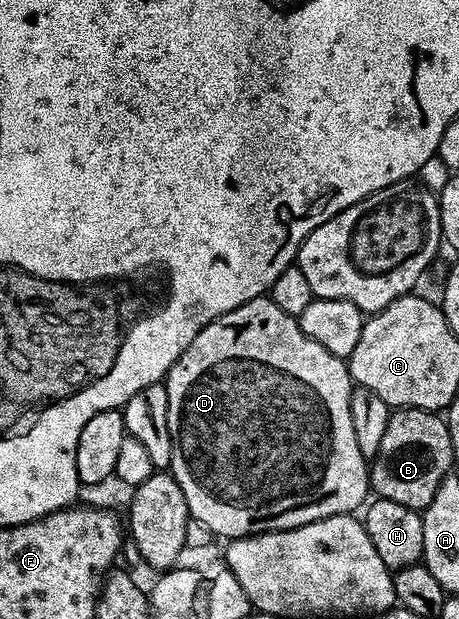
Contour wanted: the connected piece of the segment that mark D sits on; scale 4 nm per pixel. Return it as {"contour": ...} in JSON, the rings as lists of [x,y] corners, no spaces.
{"contour":[[[271,296],[250,299],[242,303],[242,307],[234,307],[234,311],[226,311],[226,315],[202,327],[202,331],[198,331],[190,347],[186,347],[186,351],[182,351],[180,358],[168,368],[168,376],[162,383],[166,387],[168,400],[166,423],[170,423],[172,444],[170,472],[178,487],[182,487],[182,495],[186,495],[189,518],[204,524],[217,538],[255,537],[262,533],[302,527],[306,523],[314,523],[318,519],[334,515],[343,513],[352,515],[357,512],[356,508],[359,510],[369,500],[370,465],[362,455],[362,451],[358,451],[358,439],[354,435],[354,419],[350,415],[354,382],[352,376],[348,374],[347,360],[338,355],[330,355],[326,347],[314,343],[314,339],[310,339],[302,331],[299,320],[286,315],[282,307],[273,303]]]}

